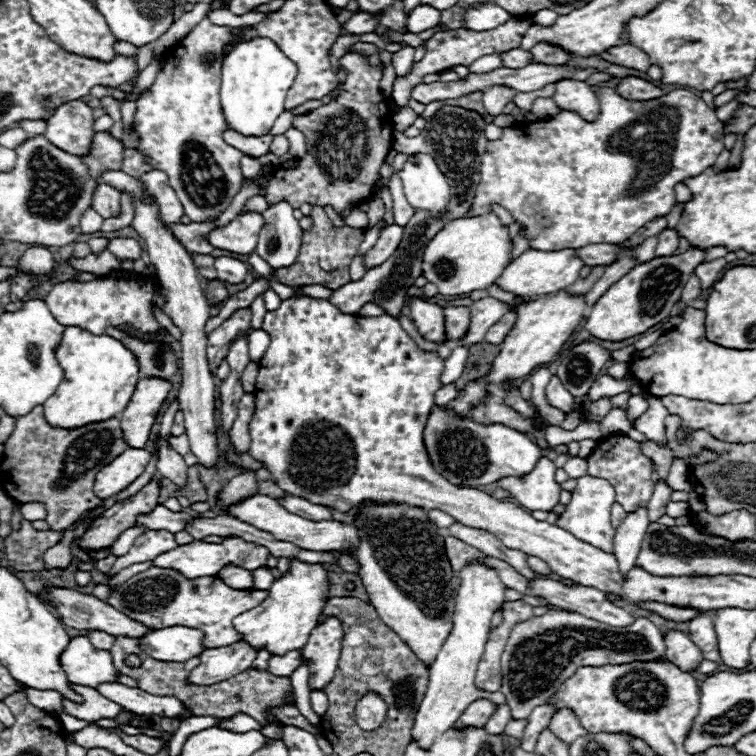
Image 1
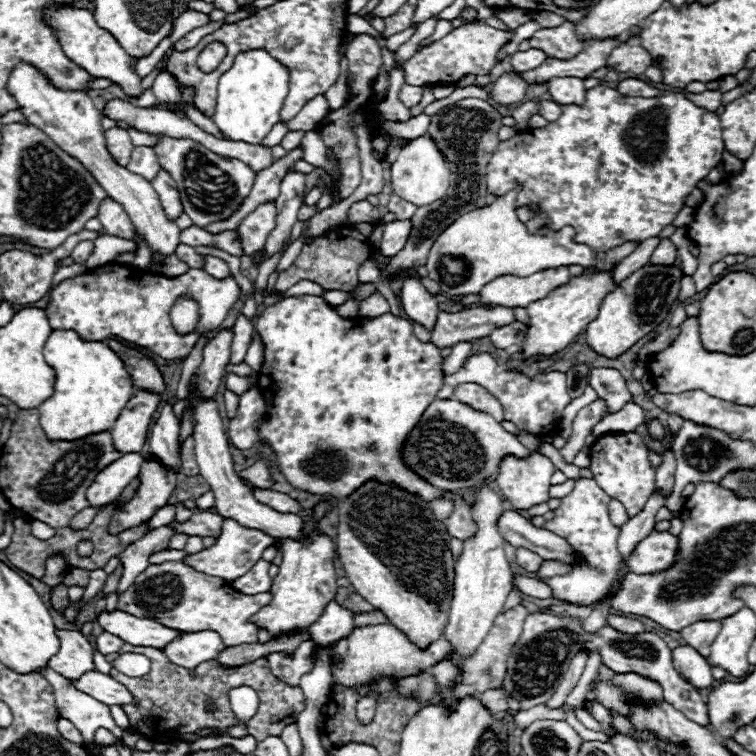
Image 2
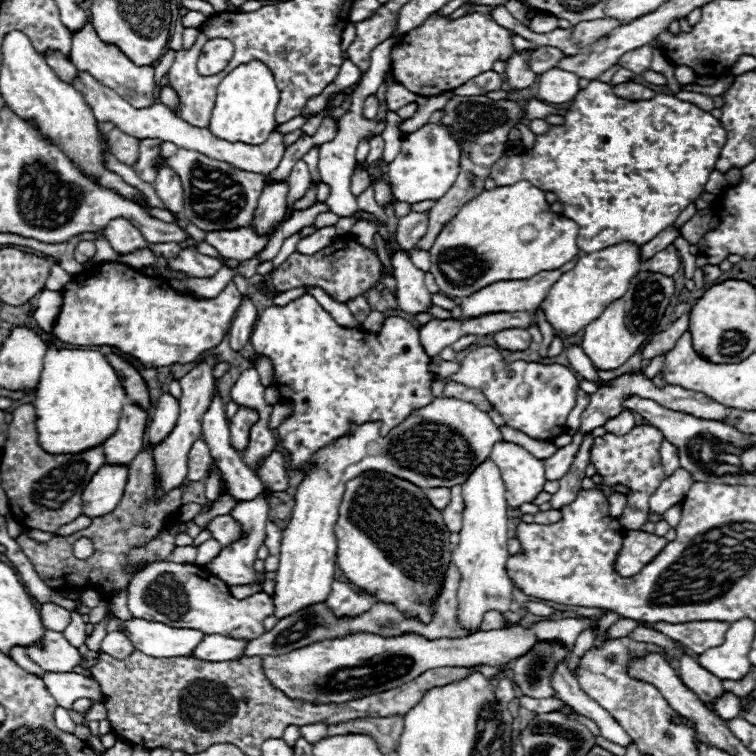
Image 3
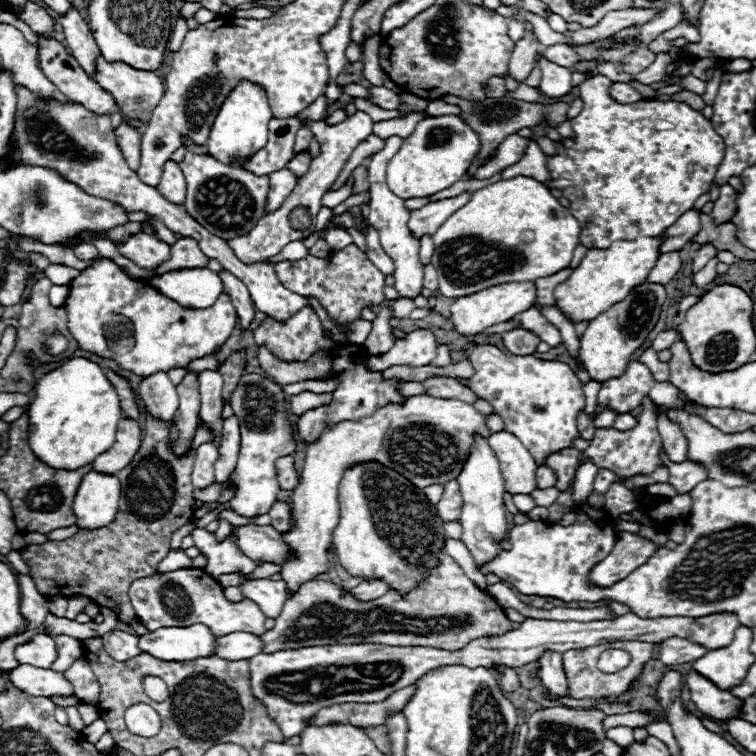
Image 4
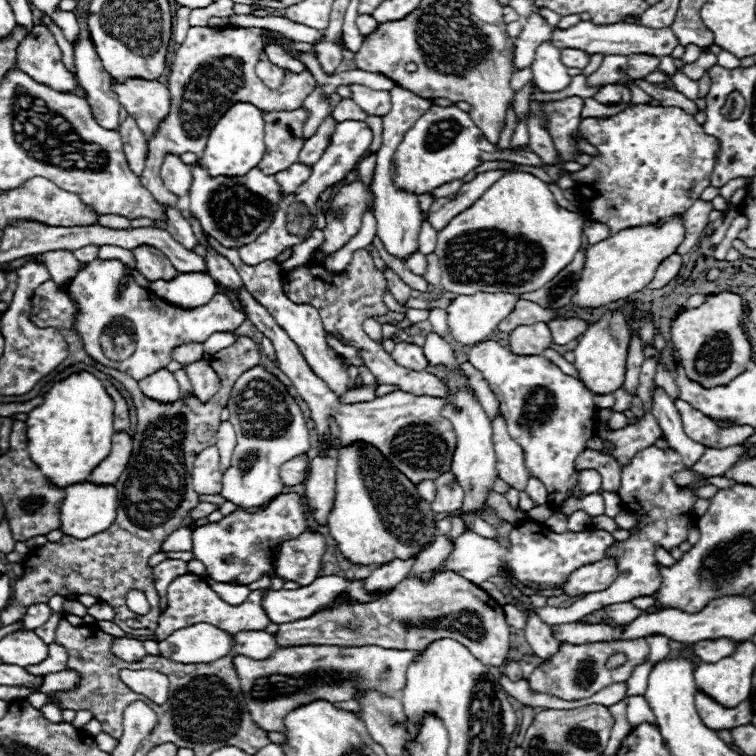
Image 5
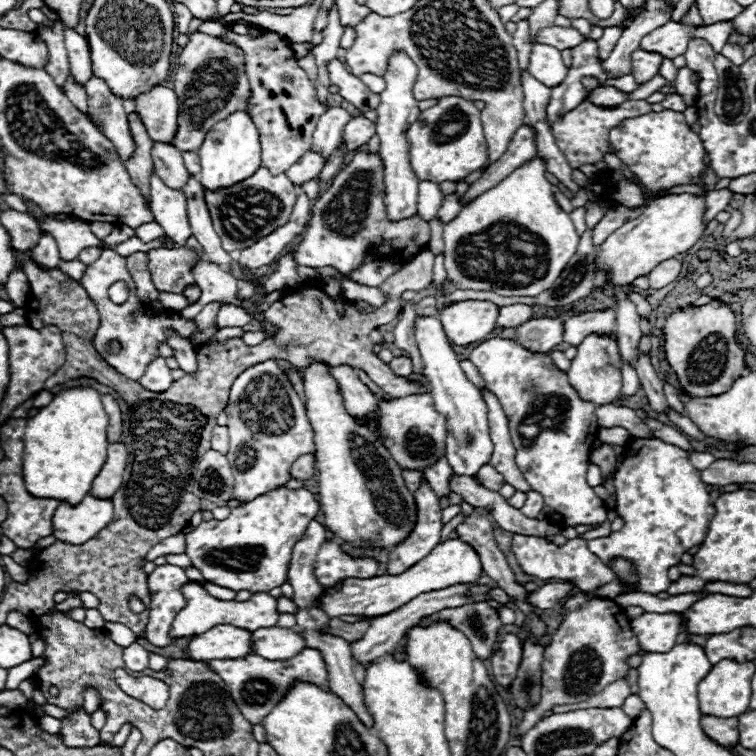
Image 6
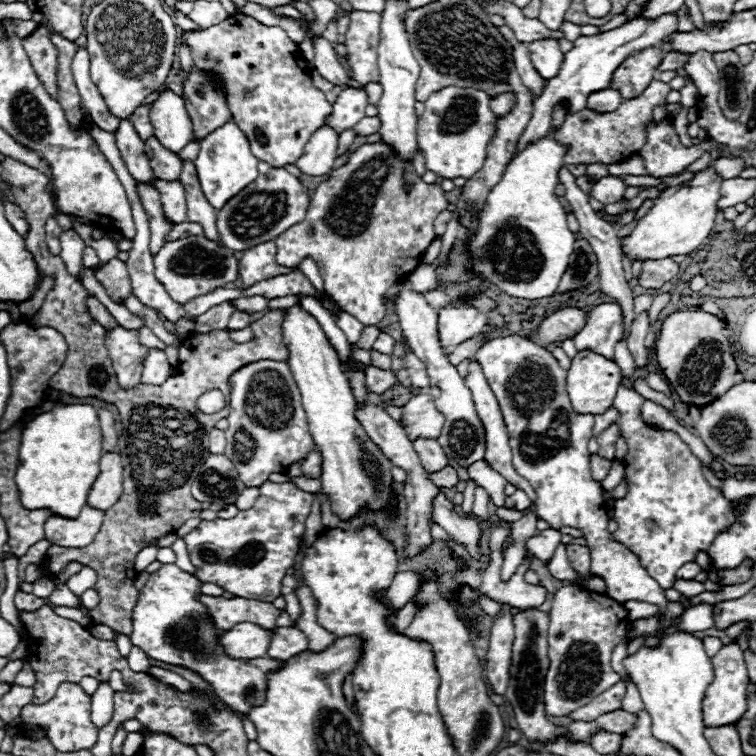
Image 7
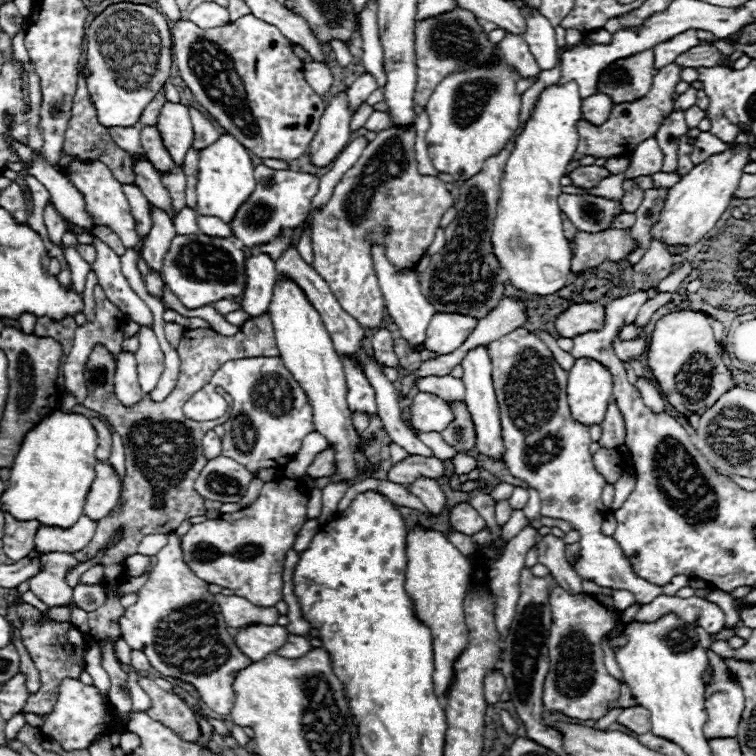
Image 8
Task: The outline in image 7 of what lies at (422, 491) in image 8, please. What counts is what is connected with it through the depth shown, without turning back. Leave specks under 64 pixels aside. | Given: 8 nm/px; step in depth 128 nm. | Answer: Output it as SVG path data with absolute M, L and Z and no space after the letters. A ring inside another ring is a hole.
M438 494L438 498L434 500L434 512L436 524L442 526L454 542L464 544L472 558L480 560L484 554L480 548L480 538L484 530L480 528L480 524L474 518L460 518L454 512L454 504L444 494Z

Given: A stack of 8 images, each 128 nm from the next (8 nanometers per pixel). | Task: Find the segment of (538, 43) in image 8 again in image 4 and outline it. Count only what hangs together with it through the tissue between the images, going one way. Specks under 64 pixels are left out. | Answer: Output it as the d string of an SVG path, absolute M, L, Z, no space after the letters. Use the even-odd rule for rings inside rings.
M540 58L540 70L542 70L542 80L538 88L546 98L562 98L572 90L570 68L564 68L554 62L548 62L546 58Z

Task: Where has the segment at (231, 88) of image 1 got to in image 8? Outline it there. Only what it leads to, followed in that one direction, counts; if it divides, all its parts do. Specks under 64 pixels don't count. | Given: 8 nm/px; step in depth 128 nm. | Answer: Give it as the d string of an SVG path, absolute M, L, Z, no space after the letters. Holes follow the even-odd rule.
M226 132L214 144L200 150L198 168L198 212L202 216L218 216L220 220L230 222L240 204L248 200L256 186L254 164L248 150Z

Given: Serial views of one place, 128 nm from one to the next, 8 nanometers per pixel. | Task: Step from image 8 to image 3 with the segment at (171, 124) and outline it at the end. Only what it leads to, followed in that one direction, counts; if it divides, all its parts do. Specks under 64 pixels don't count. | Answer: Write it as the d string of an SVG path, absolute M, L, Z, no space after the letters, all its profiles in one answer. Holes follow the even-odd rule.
M88 20L82 26L82 30L72 32L70 62L78 70L84 70L84 72L92 74L100 84L116 90L132 106L144 108L144 106L152 106L154 104L154 100L152 100L154 68L152 66L136 66L124 52L120 52L118 46L112 46L112 44L106 44L104 40L100 40L100 36L96 34L96 30L92 28L92 24Z

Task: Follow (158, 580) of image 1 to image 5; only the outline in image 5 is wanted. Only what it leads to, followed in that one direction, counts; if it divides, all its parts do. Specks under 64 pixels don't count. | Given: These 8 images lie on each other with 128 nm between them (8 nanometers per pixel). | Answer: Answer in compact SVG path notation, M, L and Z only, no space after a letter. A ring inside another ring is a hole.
M184 574L184 576L176 576L170 582L166 598L168 598L168 606L166 606L166 610L160 612L158 626L154 630L154 636L158 640L164 640L174 630L192 626L196 622L212 622L212 626L220 626L220 630L228 630L228 634L236 634L240 630L264 630L270 624L270 618L266 616L266 612L260 606L262 590L254 590L246 598L246 602L242 602L240 606L230 606L200 576ZM130 590L128 596L126 596L126 602L128 602L128 608L140 616L146 616L150 606L148 606L148 600L146 600L146 594L142 590Z

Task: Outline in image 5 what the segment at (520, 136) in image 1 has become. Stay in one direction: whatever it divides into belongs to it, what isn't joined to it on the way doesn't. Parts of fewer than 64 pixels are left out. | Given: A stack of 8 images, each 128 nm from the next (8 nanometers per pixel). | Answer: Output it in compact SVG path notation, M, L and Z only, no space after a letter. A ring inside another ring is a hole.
M616 54L604 56L604 62L600 64L600 68L586 78L588 86L602 88L604 84L612 84L612 82L616 84L626 76L626 64L628 64L628 58L624 56L616 56ZM635 104L614 116L584 118L578 130L598 150L598 154L592 156L592 162L588 166L572 172L574 190L578 194L580 206L584 208L582 214L592 222L606 224L610 228L610 236L632 226L662 226L664 222L668 222L668 218L684 214L692 206L692 202L700 198L702 190L710 186L712 166L720 150L720 142L704 134L702 124L698 124L694 116L676 106Z

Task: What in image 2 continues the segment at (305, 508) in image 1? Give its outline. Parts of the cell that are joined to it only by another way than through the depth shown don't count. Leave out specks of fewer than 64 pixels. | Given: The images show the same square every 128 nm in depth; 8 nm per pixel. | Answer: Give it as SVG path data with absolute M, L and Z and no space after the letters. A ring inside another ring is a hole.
M252 488L256 498L280 512L292 512L292 514L298 514L302 512L302 506L298 500L290 498L288 494L282 494L282 492L274 492L274 490L260 490L260 488Z

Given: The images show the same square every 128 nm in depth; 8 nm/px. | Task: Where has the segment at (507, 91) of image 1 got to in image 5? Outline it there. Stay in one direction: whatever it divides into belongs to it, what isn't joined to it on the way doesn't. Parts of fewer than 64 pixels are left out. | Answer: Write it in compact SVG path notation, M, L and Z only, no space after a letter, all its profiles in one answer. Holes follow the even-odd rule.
M538 12L528 16L528 22L524 24L520 36L514 40L516 46L514 62L518 70L532 66L536 48L544 42L550 42L550 34L552 34L552 26Z

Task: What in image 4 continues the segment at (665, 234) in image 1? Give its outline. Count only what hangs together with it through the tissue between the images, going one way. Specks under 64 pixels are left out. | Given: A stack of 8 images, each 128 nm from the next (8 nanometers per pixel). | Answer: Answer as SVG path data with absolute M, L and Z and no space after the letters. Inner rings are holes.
M678 252L676 254L660 254L660 258L656 260L656 266L648 274L648 282L668 284L676 276L680 266L682 266L682 260L680 260Z

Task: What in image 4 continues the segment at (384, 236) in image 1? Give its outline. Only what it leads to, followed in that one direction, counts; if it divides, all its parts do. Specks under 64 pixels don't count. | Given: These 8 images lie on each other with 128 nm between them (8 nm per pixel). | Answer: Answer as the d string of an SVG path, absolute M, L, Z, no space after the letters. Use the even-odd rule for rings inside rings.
M464 192L464 194L456 196L456 198L430 202L426 206L422 206L420 210L410 212L410 222L408 222L410 226L408 228L412 230L412 236L418 238L418 240L424 234L432 236L442 226L442 222L446 222L452 216L452 212L462 208L468 200L470 200L470 192Z

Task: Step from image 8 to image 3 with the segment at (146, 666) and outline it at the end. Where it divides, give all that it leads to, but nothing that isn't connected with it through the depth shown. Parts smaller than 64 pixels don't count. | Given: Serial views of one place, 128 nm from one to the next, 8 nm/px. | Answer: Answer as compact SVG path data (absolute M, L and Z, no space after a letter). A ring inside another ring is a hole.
M110 632L104 636L102 644L100 644L100 652L104 654L110 654L114 658L126 658L128 654L132 654L132 642L120 634L120 632Z

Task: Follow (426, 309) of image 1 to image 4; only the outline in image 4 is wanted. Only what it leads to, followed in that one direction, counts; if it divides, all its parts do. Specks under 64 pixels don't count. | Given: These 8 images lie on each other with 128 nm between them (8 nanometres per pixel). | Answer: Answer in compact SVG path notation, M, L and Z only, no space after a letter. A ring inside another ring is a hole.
M390 136L386 138L386 146L376 152L372 158L370 158L370 164L368 164L368 182L370 182L370 196L372 196L372 202L370 202L370 214L368 214L368 220L372 226L378 228L378 234L380 234L380 244L384 248L384 252L392 258L392 262L396 264L396 270L394 270L394 288L396 292L402 296L402 298L416 298L420 292L422 292L422 264L418 260L418 246L420 242L416 238L412 238L410 230L408 230L408 218L410 218L410 212L404 208L404 200L398 198L386 184L386 168L388 168L388 162L392 158L392 154L396 154L396 150L402 146L402 138L398 136Z

